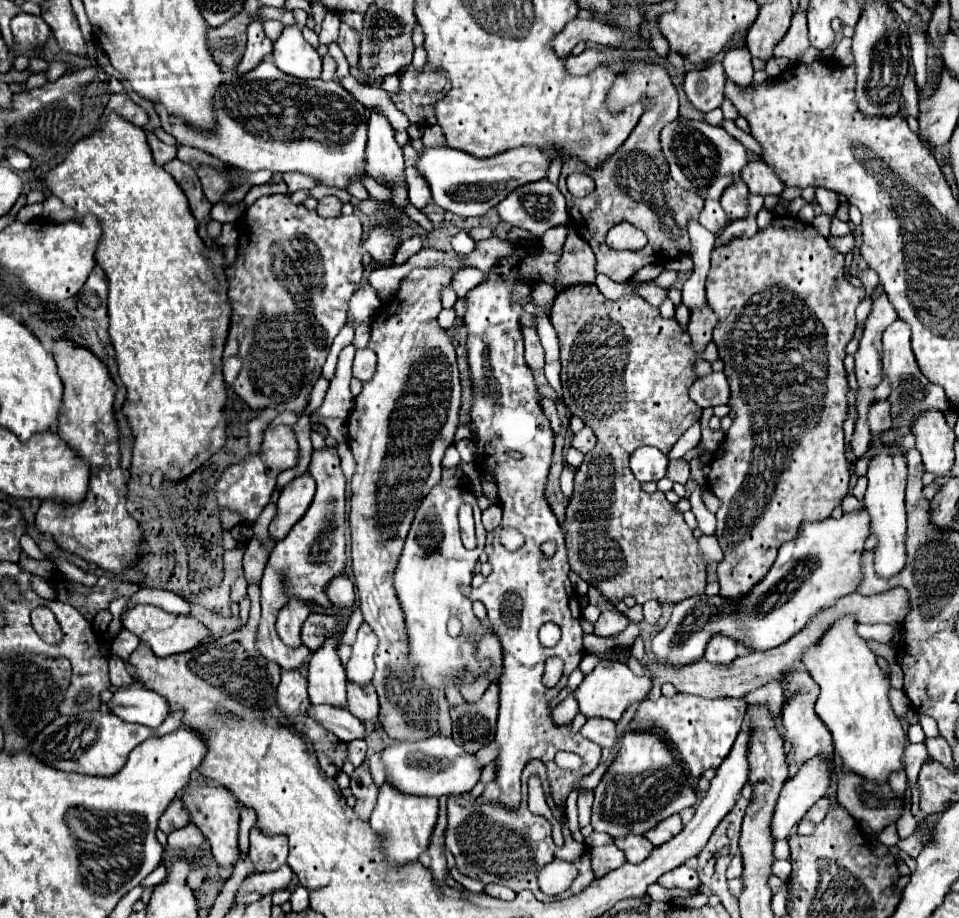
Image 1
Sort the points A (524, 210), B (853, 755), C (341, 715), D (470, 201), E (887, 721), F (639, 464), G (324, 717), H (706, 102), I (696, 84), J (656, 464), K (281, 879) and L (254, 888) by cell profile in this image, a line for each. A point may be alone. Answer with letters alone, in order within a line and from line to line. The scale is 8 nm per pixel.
A
B E
C G
D
F J
H I
K L

